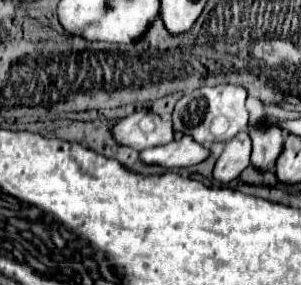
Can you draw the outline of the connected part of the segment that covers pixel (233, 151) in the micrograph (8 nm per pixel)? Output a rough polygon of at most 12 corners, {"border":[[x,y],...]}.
{"border":[[244,129],[226,141],[214,179],[236,181],[250,165],[252,141]]}

